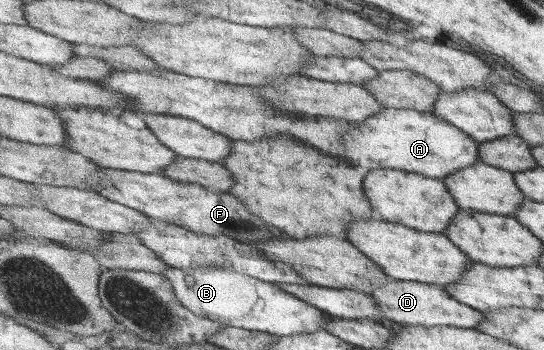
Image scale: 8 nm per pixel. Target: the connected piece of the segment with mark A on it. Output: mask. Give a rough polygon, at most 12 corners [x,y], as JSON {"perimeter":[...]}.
{"perimeter":[[384,107],[345,136],[348,162],[444,179],[480,143],[434,113]]}

